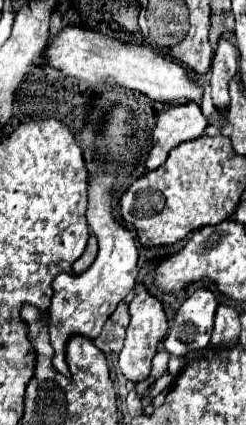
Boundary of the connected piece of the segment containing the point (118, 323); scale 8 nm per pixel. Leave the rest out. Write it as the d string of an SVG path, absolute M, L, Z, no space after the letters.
M119 302L117 310L105 322L103 332L99 334L99 338L93 340L95 346L101 352L119 352L123 348L127 326L129 326L129 310L127 310L127 304L125 302Z

